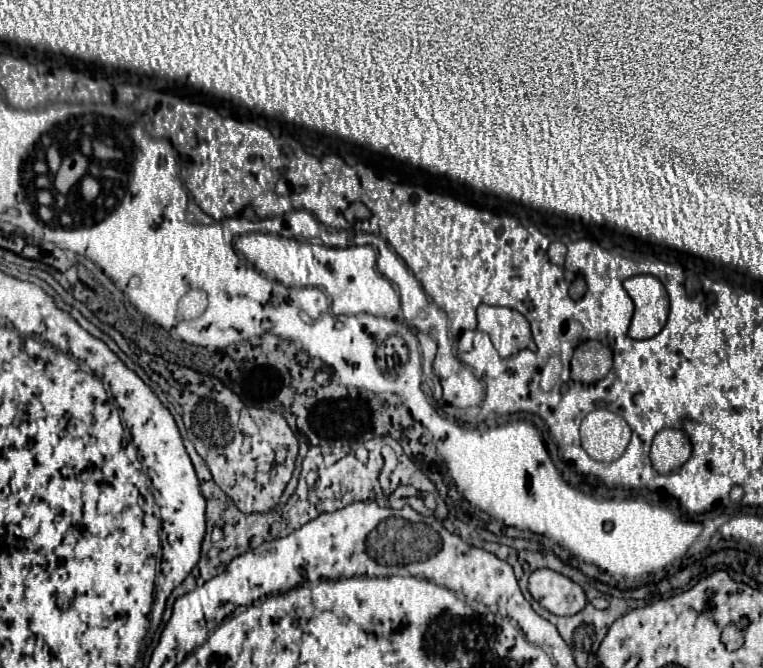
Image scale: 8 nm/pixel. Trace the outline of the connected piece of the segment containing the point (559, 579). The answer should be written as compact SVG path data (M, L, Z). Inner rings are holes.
M549 568L535 570L529 576L529 592L543 608L557 616L573 616L587 604L585 592L579 584Z

